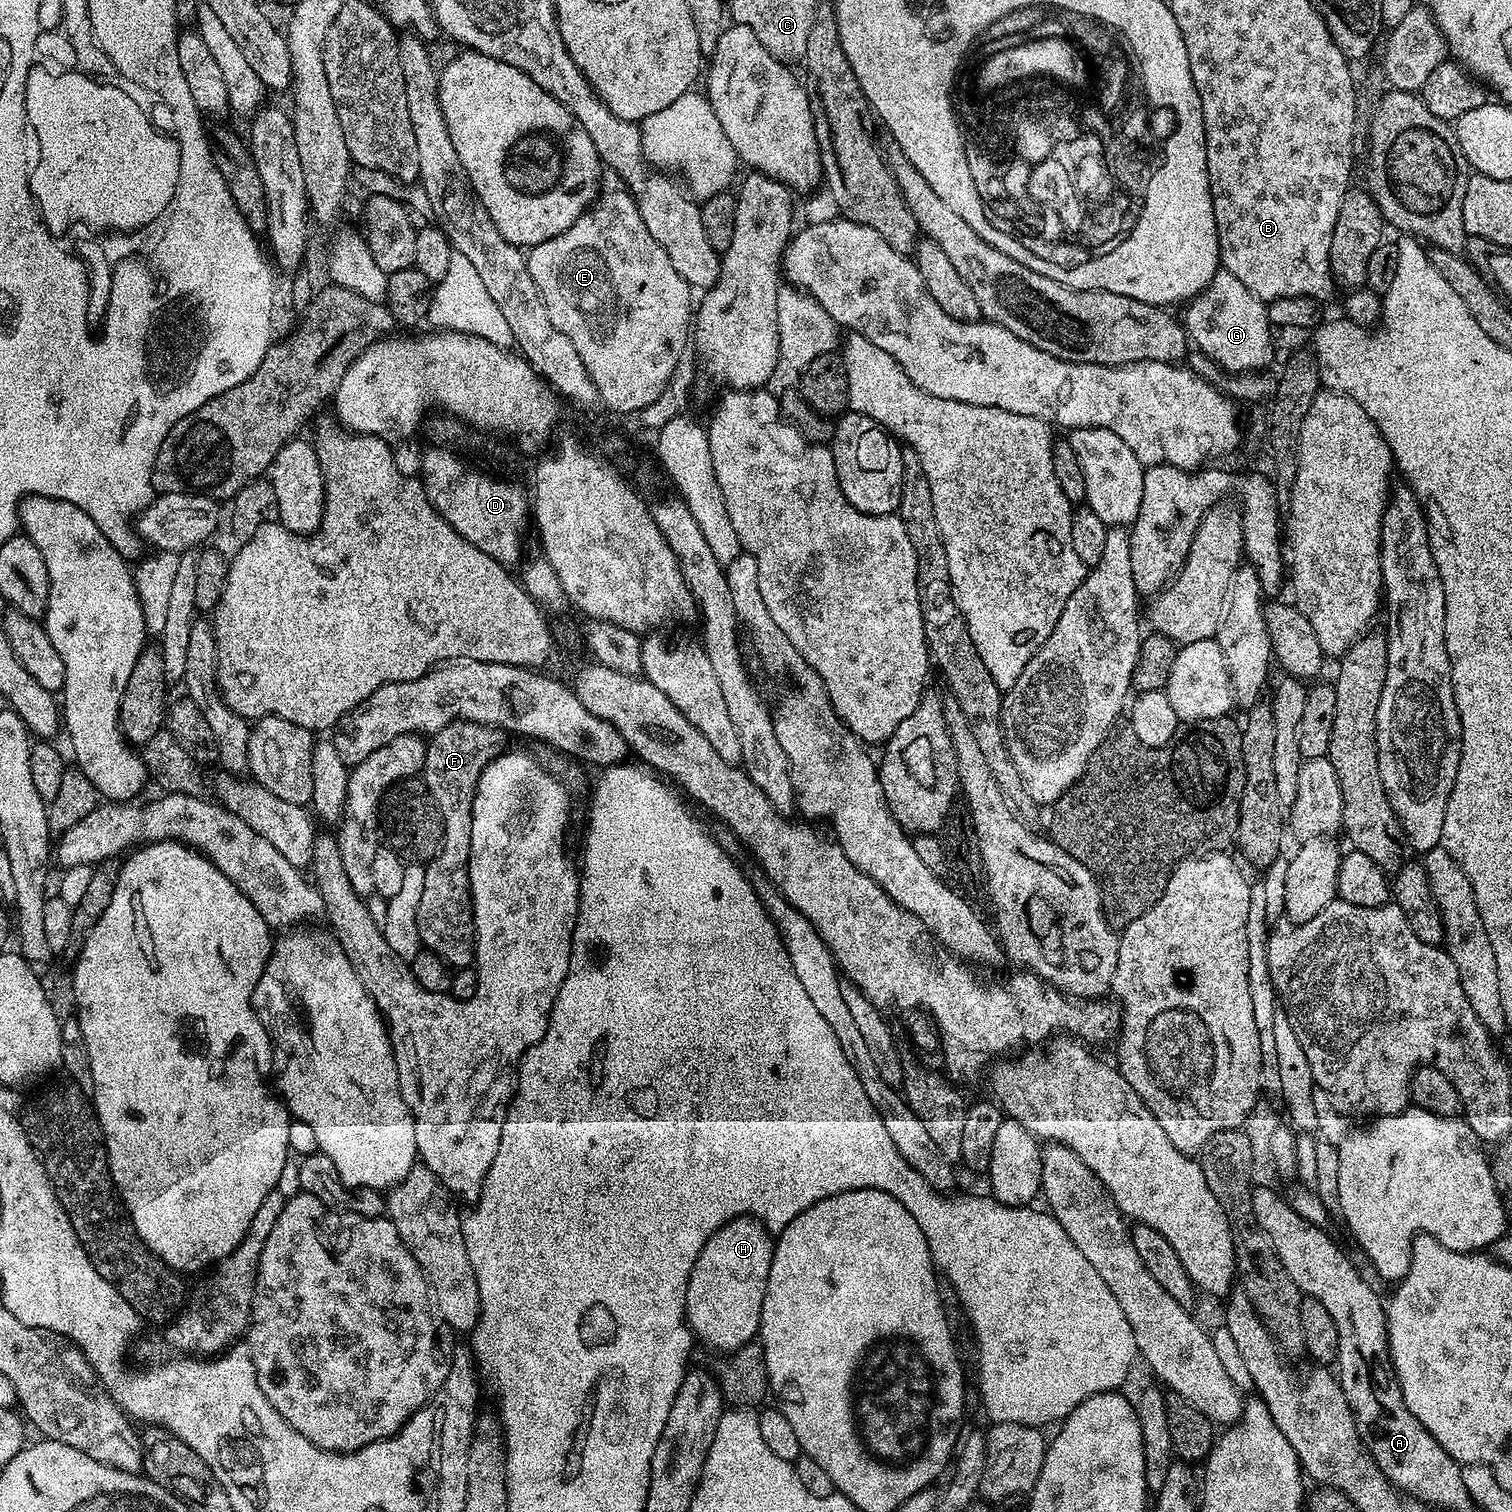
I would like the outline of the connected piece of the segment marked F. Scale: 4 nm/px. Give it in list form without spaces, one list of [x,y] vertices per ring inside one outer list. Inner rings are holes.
[[[463,719],[447,724],[441,732],[435,733],[427,741],[428,749],[424,759],[422,783],[432,795],[432,801],[435,802],[440,818],[444,822],[444,841],[440,844],[440,851],[427,861],[424,870],[422,899],[418,901],[418,934],[421,945],[427,951],[438,954],[438,958],[445,960],[453,970],[473,967],[476,955],[476,934],[472,926],[472,895],[468,881],[472,803],[476,797],[480,775],[495,756],[505,751],[504,736],[505,733],[495,726],[475,724]]]

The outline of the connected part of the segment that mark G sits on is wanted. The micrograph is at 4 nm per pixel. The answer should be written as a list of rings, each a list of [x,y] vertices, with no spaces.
[[[1228,268],[1217,269],[1210,283],[1187,303],[1185,331],[1189,339],[1230,374],[1262,370],[1274,356],[1267,303],[1257,298]]]

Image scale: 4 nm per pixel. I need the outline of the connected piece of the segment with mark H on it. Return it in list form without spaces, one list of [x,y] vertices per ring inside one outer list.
[[[737,1216],[723,1224],[702,1246],[702,1254],[698,1254],[694,1270],[690,1270],[684,1307],[685,1321],[699,1343],[701,1340],[708,1348],[731,1354],[757,1339],[773,1243],[773,1233],[761,1220]]]

